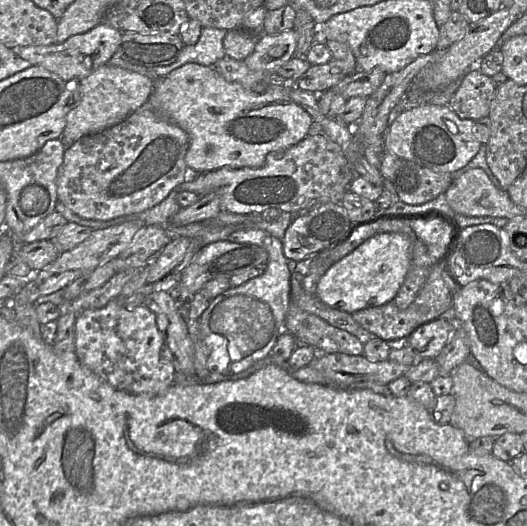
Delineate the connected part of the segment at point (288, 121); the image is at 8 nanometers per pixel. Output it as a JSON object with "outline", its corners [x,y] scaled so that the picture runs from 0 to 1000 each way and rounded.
{"outline":[[[355,120],[292,158],[287,202],[349,245],[359,259],[351,297],[355,319],[387,329],[423,317],[491,319],[516,289],[539,287],[573,268],[594,245],[590,221],[548,181],[543,165],[512,167],[490,179],[454,158],[425,150],[402,125]]]}

